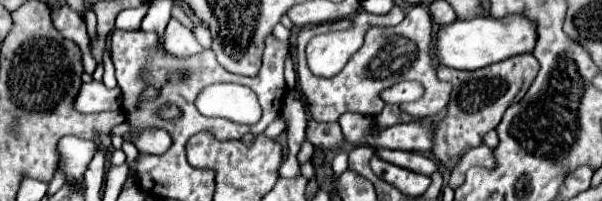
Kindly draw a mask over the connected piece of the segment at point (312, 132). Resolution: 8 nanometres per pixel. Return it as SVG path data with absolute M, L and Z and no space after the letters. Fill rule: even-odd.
M308 121L306 129L306 139L312 145L320 145L322 149L342 149L342 133L338 123L318 123L318 121Z

